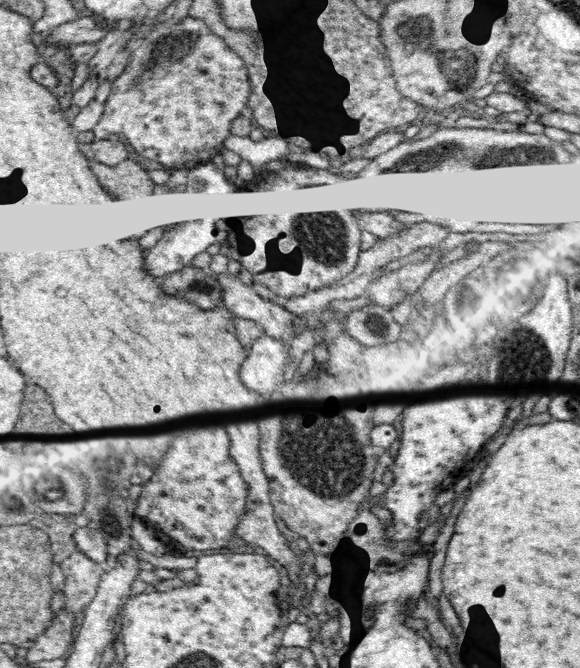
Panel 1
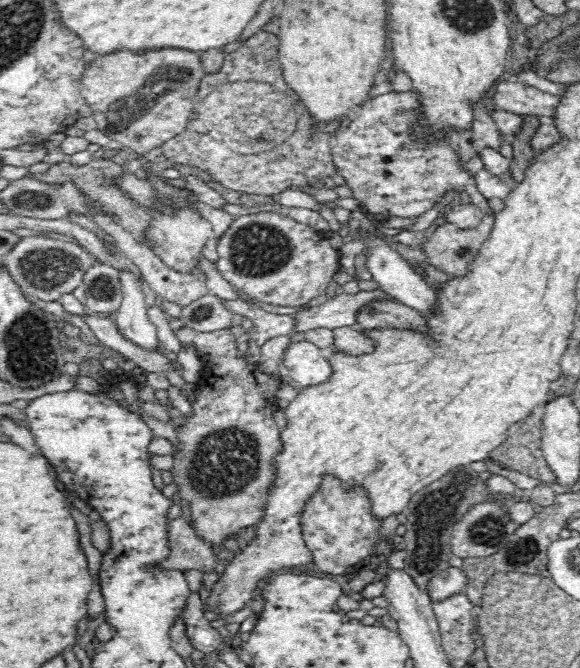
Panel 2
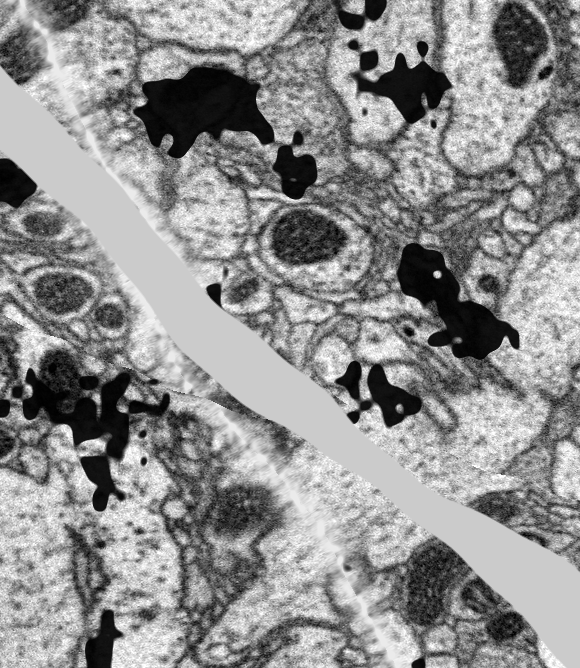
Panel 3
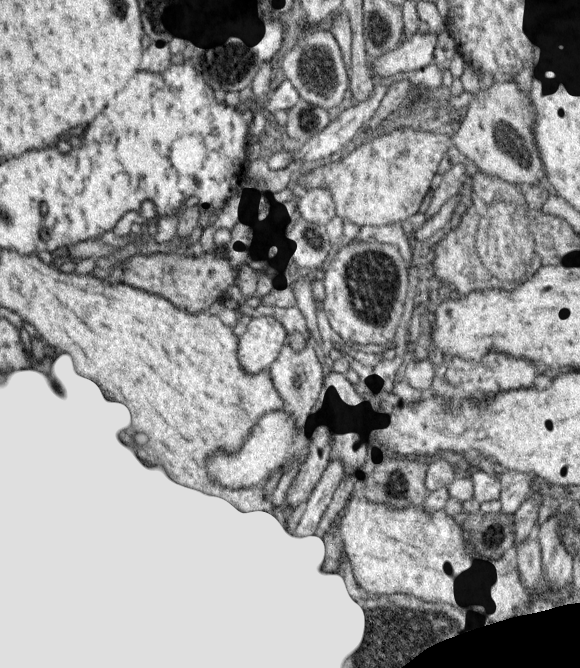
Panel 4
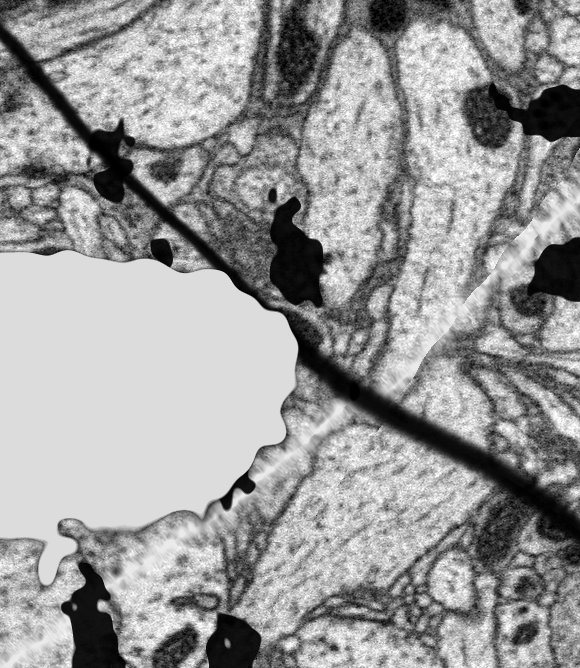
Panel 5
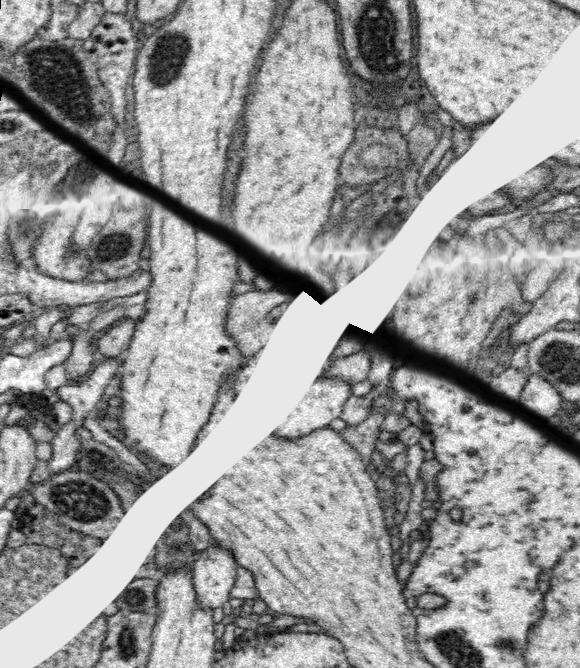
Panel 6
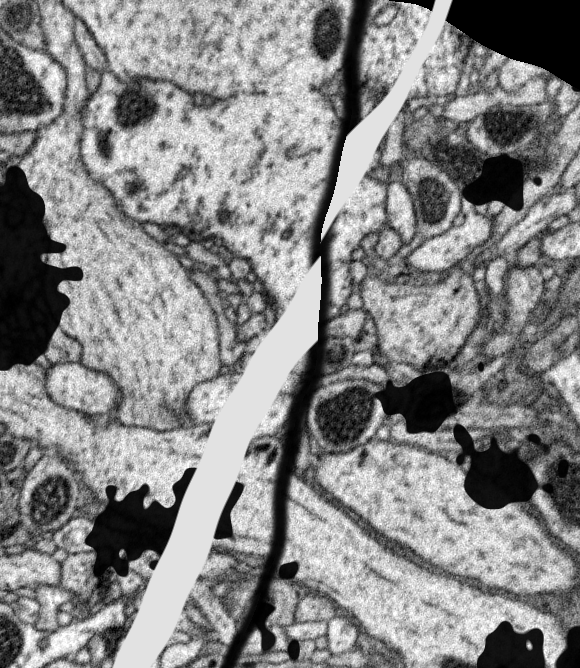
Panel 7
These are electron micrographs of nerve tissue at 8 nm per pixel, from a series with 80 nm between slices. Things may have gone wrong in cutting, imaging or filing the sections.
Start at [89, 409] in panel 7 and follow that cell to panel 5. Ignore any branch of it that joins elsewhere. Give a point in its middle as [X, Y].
[451, 581]

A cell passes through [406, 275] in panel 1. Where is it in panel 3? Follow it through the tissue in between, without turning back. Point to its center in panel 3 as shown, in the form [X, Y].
[210, 275]

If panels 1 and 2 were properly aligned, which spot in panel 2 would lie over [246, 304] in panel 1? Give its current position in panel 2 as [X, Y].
[322, 318]

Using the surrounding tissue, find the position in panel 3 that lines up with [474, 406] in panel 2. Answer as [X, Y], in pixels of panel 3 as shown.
[482, 430]

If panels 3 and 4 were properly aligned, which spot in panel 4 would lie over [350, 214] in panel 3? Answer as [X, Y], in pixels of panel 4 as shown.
[407, 315]

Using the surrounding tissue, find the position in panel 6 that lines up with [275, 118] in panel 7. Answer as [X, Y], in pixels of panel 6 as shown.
[569, 516]

